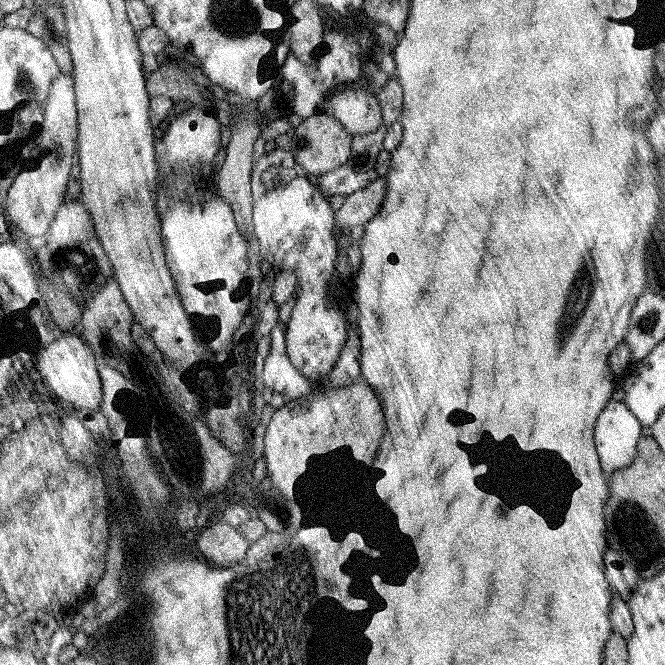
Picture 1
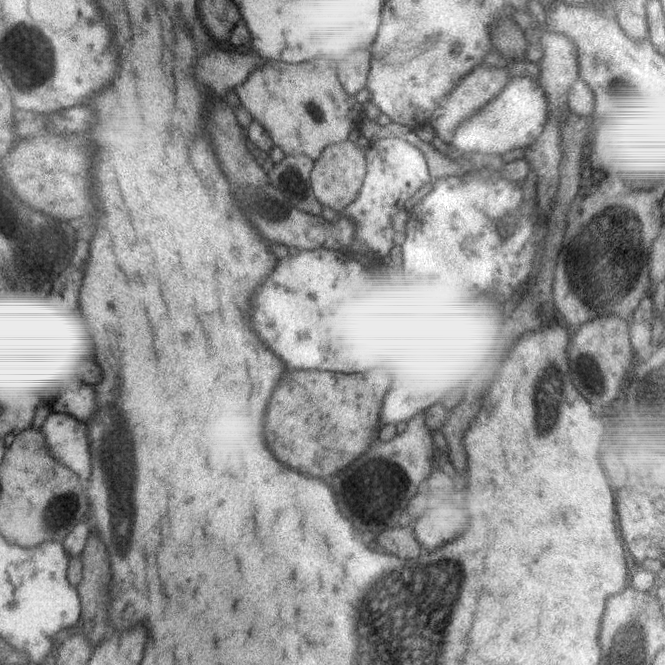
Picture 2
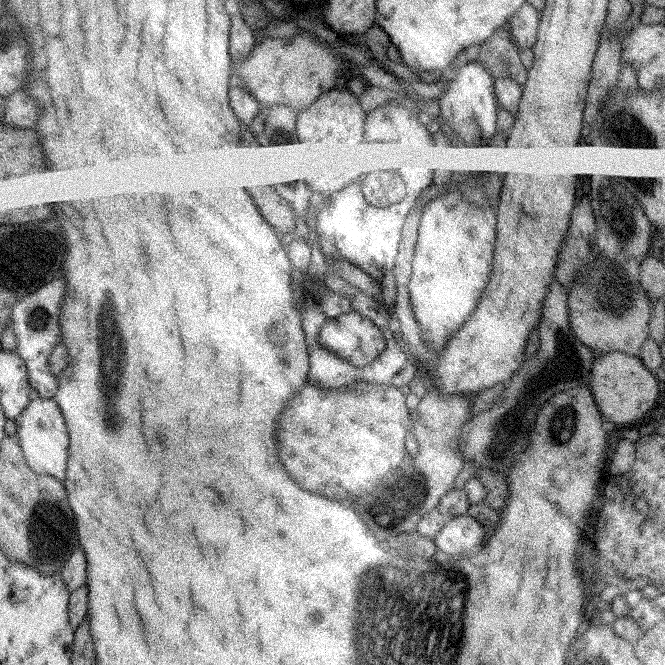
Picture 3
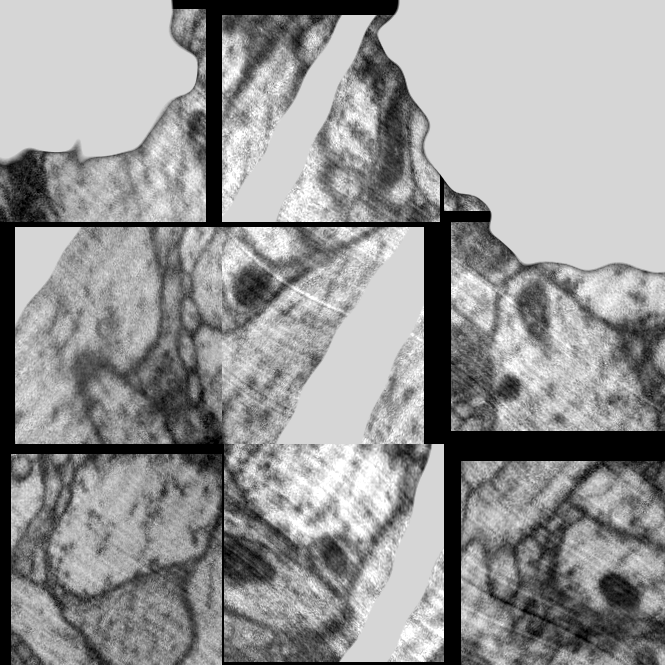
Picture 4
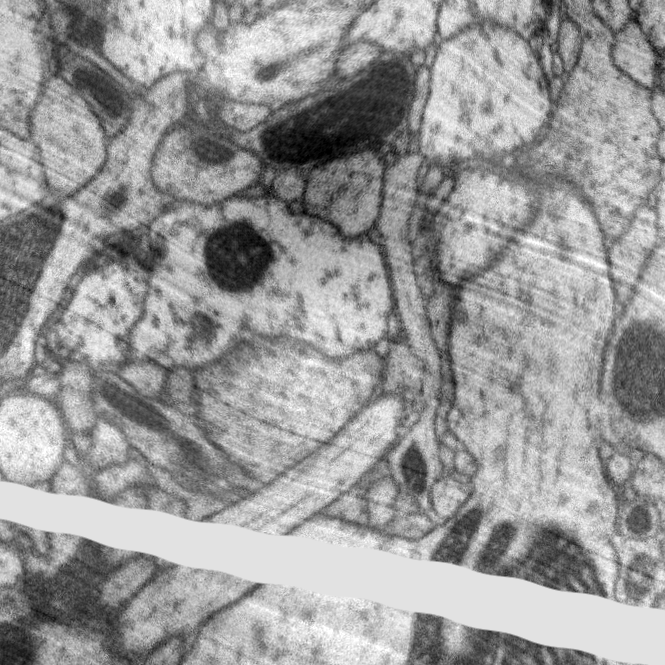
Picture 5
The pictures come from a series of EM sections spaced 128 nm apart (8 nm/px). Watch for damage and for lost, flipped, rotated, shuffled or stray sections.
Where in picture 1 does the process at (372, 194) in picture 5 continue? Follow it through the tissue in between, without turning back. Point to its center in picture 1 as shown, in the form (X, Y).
(322, 142)

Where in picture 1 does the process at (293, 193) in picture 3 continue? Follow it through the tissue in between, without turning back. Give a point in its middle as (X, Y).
(365, 148)

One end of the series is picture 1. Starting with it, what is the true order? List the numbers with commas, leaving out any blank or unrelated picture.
1, 3, 2, 4, 5

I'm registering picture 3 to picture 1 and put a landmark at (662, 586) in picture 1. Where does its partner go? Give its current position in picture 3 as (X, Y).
(31, 595)

